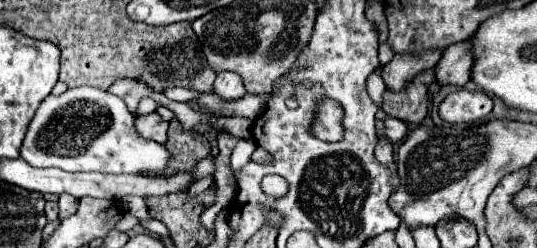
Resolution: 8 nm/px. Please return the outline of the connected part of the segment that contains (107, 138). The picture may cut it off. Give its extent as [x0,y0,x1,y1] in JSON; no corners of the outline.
[21,86,173,174]

